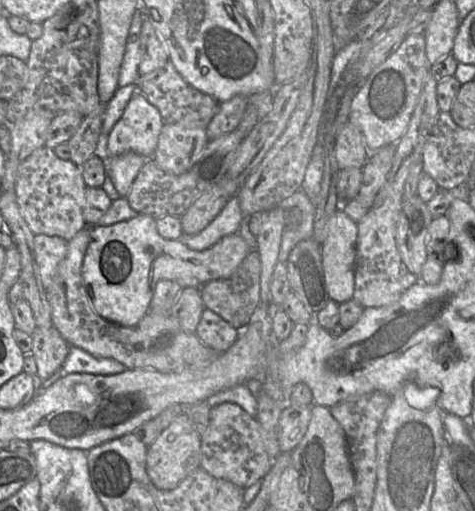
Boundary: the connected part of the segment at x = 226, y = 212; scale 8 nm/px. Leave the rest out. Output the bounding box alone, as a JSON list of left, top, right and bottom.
[181,196,243,250]

